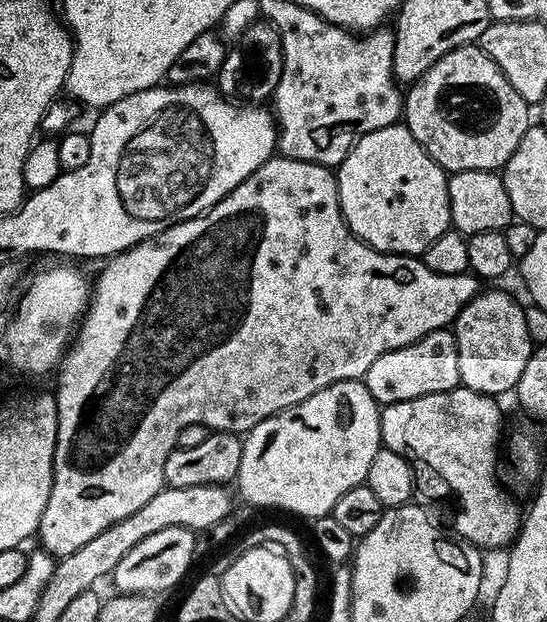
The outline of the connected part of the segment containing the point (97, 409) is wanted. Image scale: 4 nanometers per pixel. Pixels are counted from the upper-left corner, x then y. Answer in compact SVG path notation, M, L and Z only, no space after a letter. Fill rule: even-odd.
M273 157L265 161L253 175L246 177L246 181L239 183L225 199L218 201L209 211L204 212L202 215L196 215L193 219L176 223L173 227L168 227L164 231L159 231L154 237L143 239L129 251L120 251L117 255L111 256L104 265L105 267L100 271L100 276L94 279L94 286L90 291L88 309L84 312L78 324L78 330L68 350L64 352L64 357L61 359L58 368L58 374L55 376L55 378L57 377L54 394L56 397L56 408L58 409L58 433L56 434L56 444L54 445L54 469L52 470L52 484L50 485L50 501L46 501L46 509L42 509L38 532L39 546L53 557L69 555L74 553L74 549L82 549L82 545L86 545L86 541L94 541L94 537L98 537L98 533L110 529L115 523L122 522L126 517L130 517L130 513L138 513L138 509L142 509L142 505L146 505L146 501L150 501L150 497L154 497L154 493L164 490L166 486L164 481L166 457L170 457L170 453L176 450L178 433L182 433L182 429L186 429L186 425L202 425L217 431L247 433L254 429L254 425L266 421L266 417L277 415L288 407L293 407L302 401L306 401L306 397L318 393L318 389L326 389L326 385L334 385L338 381L350 381L351 379L363 380L366 369L370 369L370 365L374 365L374 361L378 361L378 357L382 357L382 353L390 353L394 349L402 349L430 333L445 330L449 325L455 324L458 313L462 313L462 309L478 294L482 287L481 280L471 273L439 275L430 269L426 269L423 258L410 255L389 255L386 251L375 251L368 243L363 243L346 225L344 215L340 212L340 198L338 197L333 168L324 167L321 163L285 159L283 157Z

